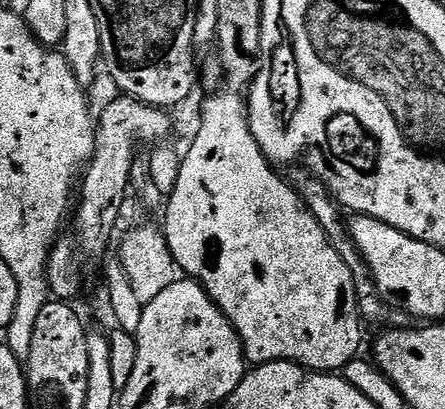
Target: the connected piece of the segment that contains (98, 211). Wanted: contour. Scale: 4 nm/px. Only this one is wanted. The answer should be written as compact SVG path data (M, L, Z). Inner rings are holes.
M121 95L103 111L96 125L96 151L83 174L84 186L80 189L80 210L76 213L76 233L88 249L100 253L122 209L124 193L128 189L128 177L132 164L138 158L136 140L155 146L172 129L172 121L165 110L154 105L144 105L133 97Z

